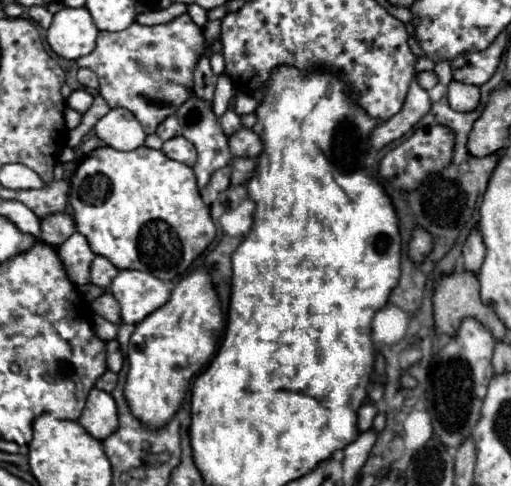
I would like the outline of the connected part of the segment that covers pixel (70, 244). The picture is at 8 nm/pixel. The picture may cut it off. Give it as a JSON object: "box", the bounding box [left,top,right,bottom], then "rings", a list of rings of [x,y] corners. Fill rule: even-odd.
{"box":[57,232,95,286],"rings":[[[75,232],[71,238],[67,238],[61,246],[57,246],[57,254],[73,284],[83,286],[90,282],[89,268],[91,268],[95,254],[89,248],[89,242],[83,234]]]}

